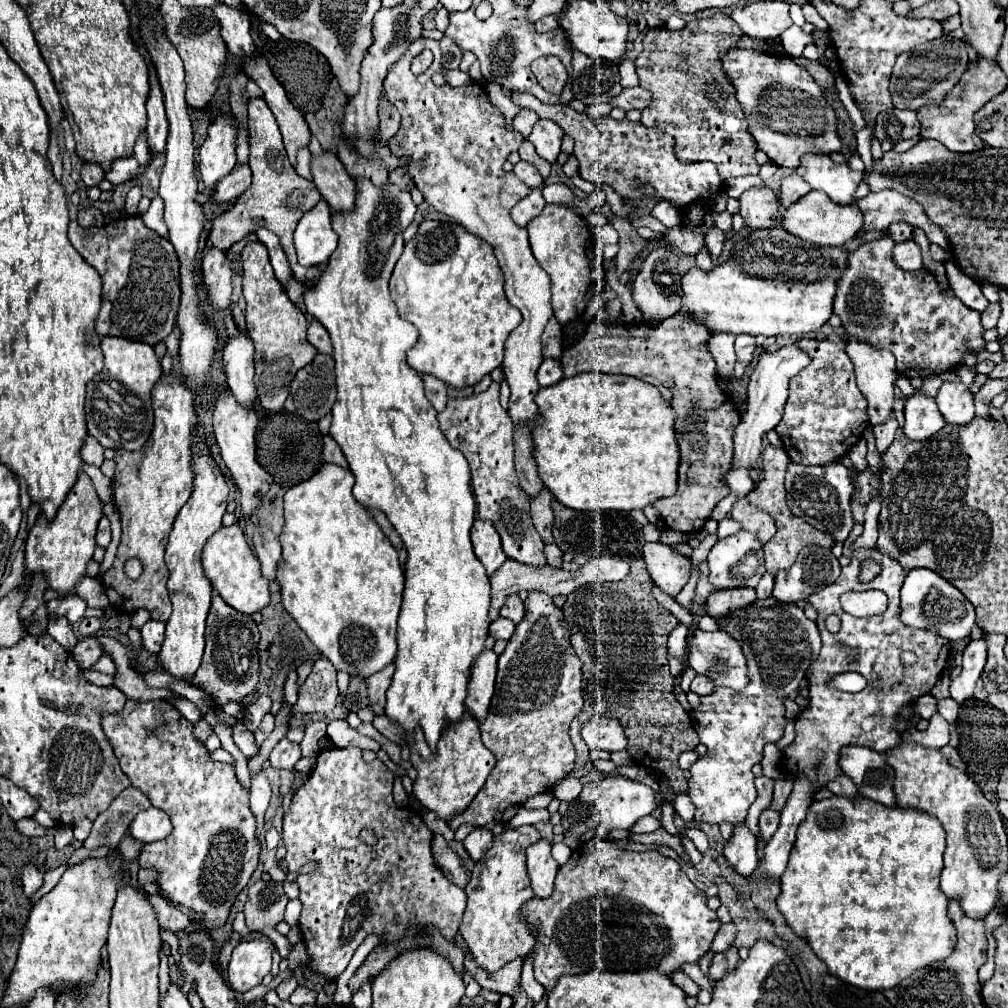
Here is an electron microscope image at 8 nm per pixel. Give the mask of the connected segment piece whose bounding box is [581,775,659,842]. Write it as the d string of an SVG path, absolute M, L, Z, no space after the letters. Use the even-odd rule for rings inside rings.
M607 775L605 779L601 779L601 787L603 787L601 797L593 802L593 807L599 811L601 823L593 831L587 831L585 835L582 835L582 842L587 842L592 837L605 839L611 829L631 829L631 825L635 821L639 821L645 815L651 815L659 807L655 791L651 787L647 787L645 783L639 783L639 781L631 781L623 775Z

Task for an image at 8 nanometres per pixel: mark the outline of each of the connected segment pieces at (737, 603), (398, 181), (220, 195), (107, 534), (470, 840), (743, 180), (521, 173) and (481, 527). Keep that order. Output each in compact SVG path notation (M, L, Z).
M747 587L717 589L707 597L705 609L709 615L719 619L719 617L725 617L727 613L731 613L735 609L743 609L745 605L749 605L755 599L757 599L755 589L747 589Z
M395 167L395 169L391 169L391 171L389 171L389 181L391 181L393 185L397 185L399 189L407 189L407 191L413 189L413 181L411 181L411 177L409 177L409 173L407 173L405 167Z
M237 165L227 177L217 181L211 197L213 197L215 203L235 201L249 185L251 185L251 169L249 169L249 165Z
M103 517L99 521L99 529L97 529L97 545L107 549L107 545L111 543L111 529L109 529L109 519Z
M479 827L479 829L475 829L473 833L469 833L469 835L465 837L463 845L465 845L469 857L471 857L473 861L479 861L479 859L487 853L487 849L493 845L493 833L491 833L489 829L481 829L481 827Z
M739 177L739 179L731 179L731 181L725 181L725 191L729 197L733 199L739 199L741 193L745 193L747 189L751 187L757 187L757 185L763 185L763 181L759 177Z
M519 161L519 163L513 167L513 173L515 173L519 179L523 179L523 183L527 183L531 189L543 185L543 177L539 175L539 171L537 171L531 163Z
M475 519L471 527L471 543L477 559L483 563L487 573L493 573L495 569L499 569L499 565L503 565L503 561L507 559L507 555L501 549L499 533L495 531L491 521Z

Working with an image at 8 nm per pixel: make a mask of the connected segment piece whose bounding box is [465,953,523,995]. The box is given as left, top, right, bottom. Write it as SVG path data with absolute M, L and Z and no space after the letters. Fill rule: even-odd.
M467 953L465 955L465 969L475 977L475 981L483 987L483 989L489 989L489 991L497 991L497 993L503 993L503 995L513 995L515 987L519 985L519 979L521 979L521 969L523 969L523 959L515 959L511 963L507 963L505 967L501 967L499 971L495 973L487 973L485 969L481 969L473 955Z

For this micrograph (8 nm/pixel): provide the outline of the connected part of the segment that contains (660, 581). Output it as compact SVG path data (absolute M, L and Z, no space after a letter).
M645 543L643 559L653 581L671 597L683 589L691 577L691 559L663 543Z

